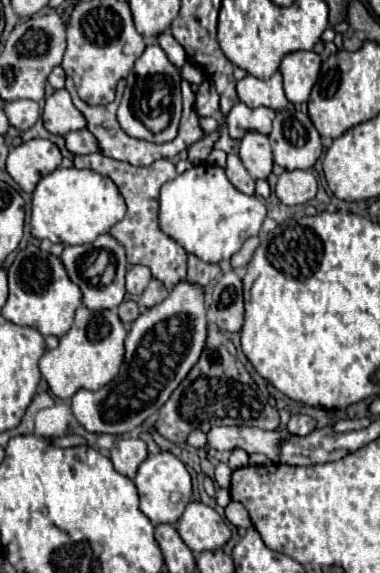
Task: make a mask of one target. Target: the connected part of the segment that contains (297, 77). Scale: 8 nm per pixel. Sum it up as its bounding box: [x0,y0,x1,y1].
[281,51,321,103]

